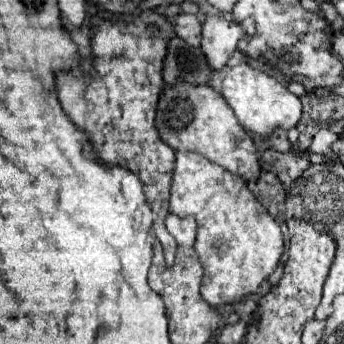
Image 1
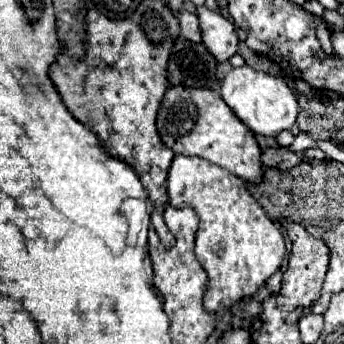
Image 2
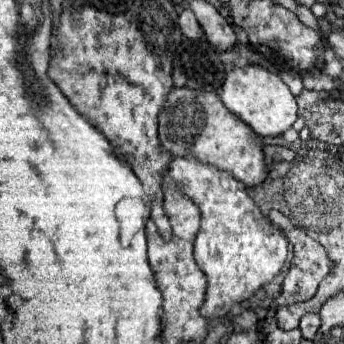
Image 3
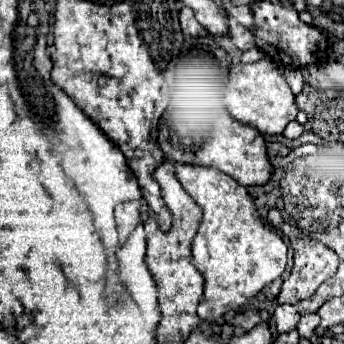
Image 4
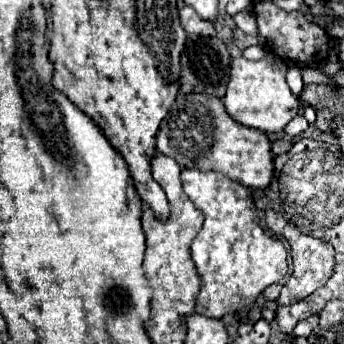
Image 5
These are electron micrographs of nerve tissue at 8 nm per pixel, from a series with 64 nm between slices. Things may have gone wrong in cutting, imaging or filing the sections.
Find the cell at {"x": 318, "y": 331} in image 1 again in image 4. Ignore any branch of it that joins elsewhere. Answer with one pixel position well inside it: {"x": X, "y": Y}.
{"x": 307, "y": 326}

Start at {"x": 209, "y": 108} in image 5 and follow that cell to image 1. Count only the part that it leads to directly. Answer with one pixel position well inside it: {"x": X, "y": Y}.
{"x": 189, "y": 118}

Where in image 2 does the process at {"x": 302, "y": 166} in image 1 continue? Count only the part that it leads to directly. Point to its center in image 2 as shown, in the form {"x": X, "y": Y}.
{"x": 278, "y": 158}

